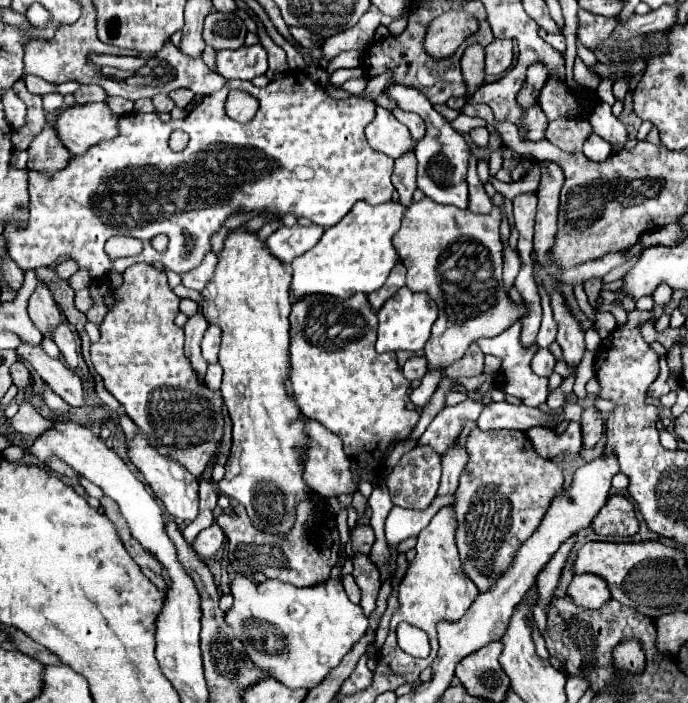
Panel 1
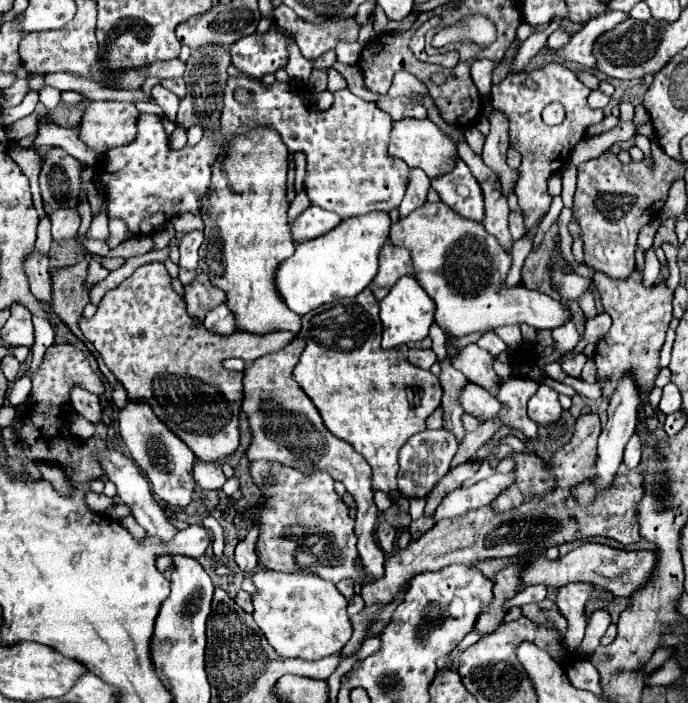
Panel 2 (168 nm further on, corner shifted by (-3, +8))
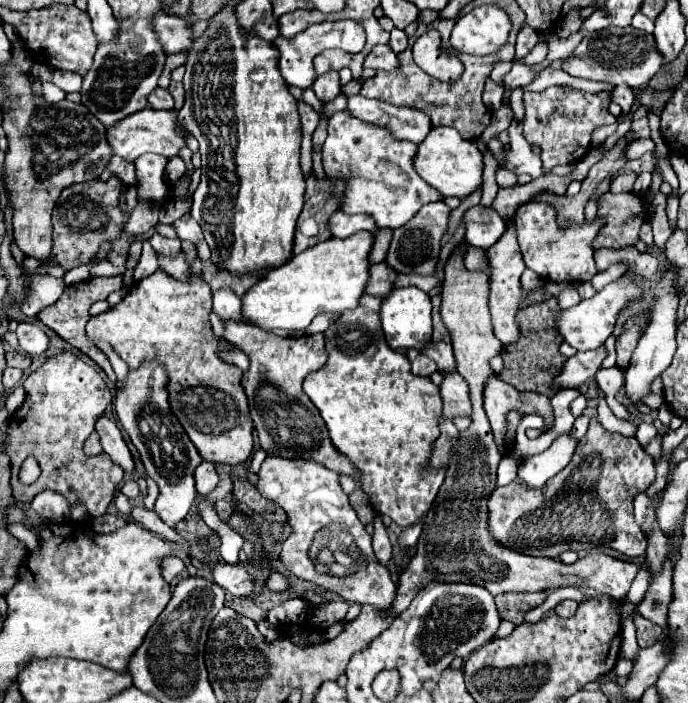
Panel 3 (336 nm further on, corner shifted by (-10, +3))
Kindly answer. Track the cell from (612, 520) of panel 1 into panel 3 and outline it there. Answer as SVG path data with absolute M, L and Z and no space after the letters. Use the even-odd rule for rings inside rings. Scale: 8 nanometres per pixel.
M593 419L589 431L579 441L579 449L571 463L549 479L543 487L529 489L523 481L515 479L507 487L497 487L489 497L489 525L495 539L503 541L509 549L535 557L559 557L563 551L589 551L593 547L611 547L627 557L643 557L647 551L647 539L641 527L633 519L633 499L643 493L655 479L653 457L637 443L635 437L623 437L603 429Z

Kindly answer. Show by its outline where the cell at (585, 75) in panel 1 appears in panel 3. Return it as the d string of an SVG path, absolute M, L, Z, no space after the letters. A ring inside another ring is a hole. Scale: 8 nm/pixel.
M538 42L532 51L521 60L522 63L527 63L530 65L541 63L545 60L548 53L548 46L544 42Z

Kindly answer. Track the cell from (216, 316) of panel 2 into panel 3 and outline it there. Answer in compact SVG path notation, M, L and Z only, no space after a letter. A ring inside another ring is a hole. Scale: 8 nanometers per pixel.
M217 289L213 291L213 311L221 317L239 317L239 321L243 321L241 317L241 299L231 291L231 289Z

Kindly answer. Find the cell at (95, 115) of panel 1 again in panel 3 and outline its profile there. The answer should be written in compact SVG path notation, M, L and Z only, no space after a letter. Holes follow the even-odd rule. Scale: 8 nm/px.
M147 107L139 113L133 113L131 117L127 117L127 121L119 121L119 125L115 125L115 129L109 129L107 139L111 139L113 153L127 161L135 161L143 153L157 153L157 155L171 159L171 157L179 155L181 147L185 147L183 133L185 131L177 119L177 111L155 111L155 109Z

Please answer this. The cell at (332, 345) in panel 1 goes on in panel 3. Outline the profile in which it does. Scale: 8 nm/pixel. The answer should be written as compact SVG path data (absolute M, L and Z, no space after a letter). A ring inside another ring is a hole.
M365 293L355 309L341 315L331 331L327 331L327 365L315 373L309 373L303 381L303 389L319 409L329 429L333 447L359 471L359 483L371 497L375 511L389 515L399 527L409 527L429 511L445 479L445 469L437 469L429 463L435 441L441 435L437 423L441 415L441 397L439 389L431 383L429 377L413 375L409 359L387 345L379 321L379 305L381 299Z

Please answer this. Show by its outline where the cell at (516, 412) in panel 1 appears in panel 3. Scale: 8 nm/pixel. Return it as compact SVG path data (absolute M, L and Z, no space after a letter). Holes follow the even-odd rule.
M439 371L443 375L443 383L439 385L441 399L443 399L443 415L453 417L469 417L471 415L471 399L467 393L467 383L463 377L453 371Z

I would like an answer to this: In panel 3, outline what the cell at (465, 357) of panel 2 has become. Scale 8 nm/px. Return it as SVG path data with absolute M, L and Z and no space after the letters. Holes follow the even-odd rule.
M495 375L487 383L485 389L485 411L495 435L495 443L501 451L503 457L509 453L509 443L507 443L507 413L517 411L517 413L539 413L547 419L553 419L553 409L551 401L545 395L537 393L519 393L515 387L507 385L505 381L499 381Z

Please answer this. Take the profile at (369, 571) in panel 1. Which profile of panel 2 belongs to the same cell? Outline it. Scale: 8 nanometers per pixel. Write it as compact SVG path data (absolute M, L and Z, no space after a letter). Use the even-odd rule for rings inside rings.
M294 338L288 348L282 348L280 352L266 354L258 360L254 360L244 370L244 402L242 410L248 414L250 430L252 430L252 444L246 450L246 456L250 462L254 460L274 460L284 466L296 468L306 476L312 476L314 472L328 472L336 482L342 482L346 490L356 500L356 538L358 538L358 552L364 564L366 582L376 582L380 576L384 576L384 552L374 540L374 528L376 528L376 504L372 500L374 490L370 484L370 468L368 462L354 452L352 446L348 446L346 440L340 440L324 428L324 420L320 420L320 414L316 412L316 406L308 400L308 396L302 392L302 388L292 378L292 370L298 364L300 352L304 350L304 340Z

